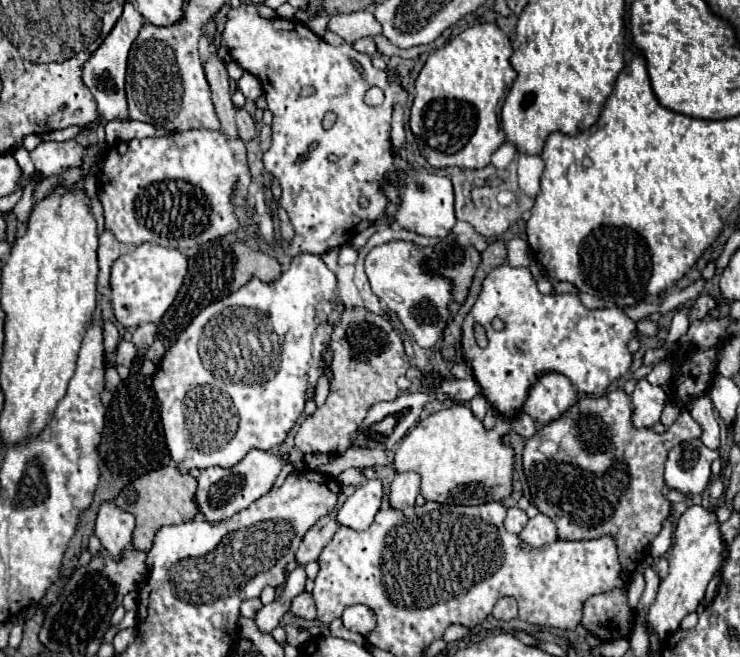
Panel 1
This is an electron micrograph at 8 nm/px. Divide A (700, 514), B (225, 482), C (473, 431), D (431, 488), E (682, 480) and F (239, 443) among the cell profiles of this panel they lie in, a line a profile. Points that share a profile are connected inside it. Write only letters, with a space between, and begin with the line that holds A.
A
B
C D
E
F

